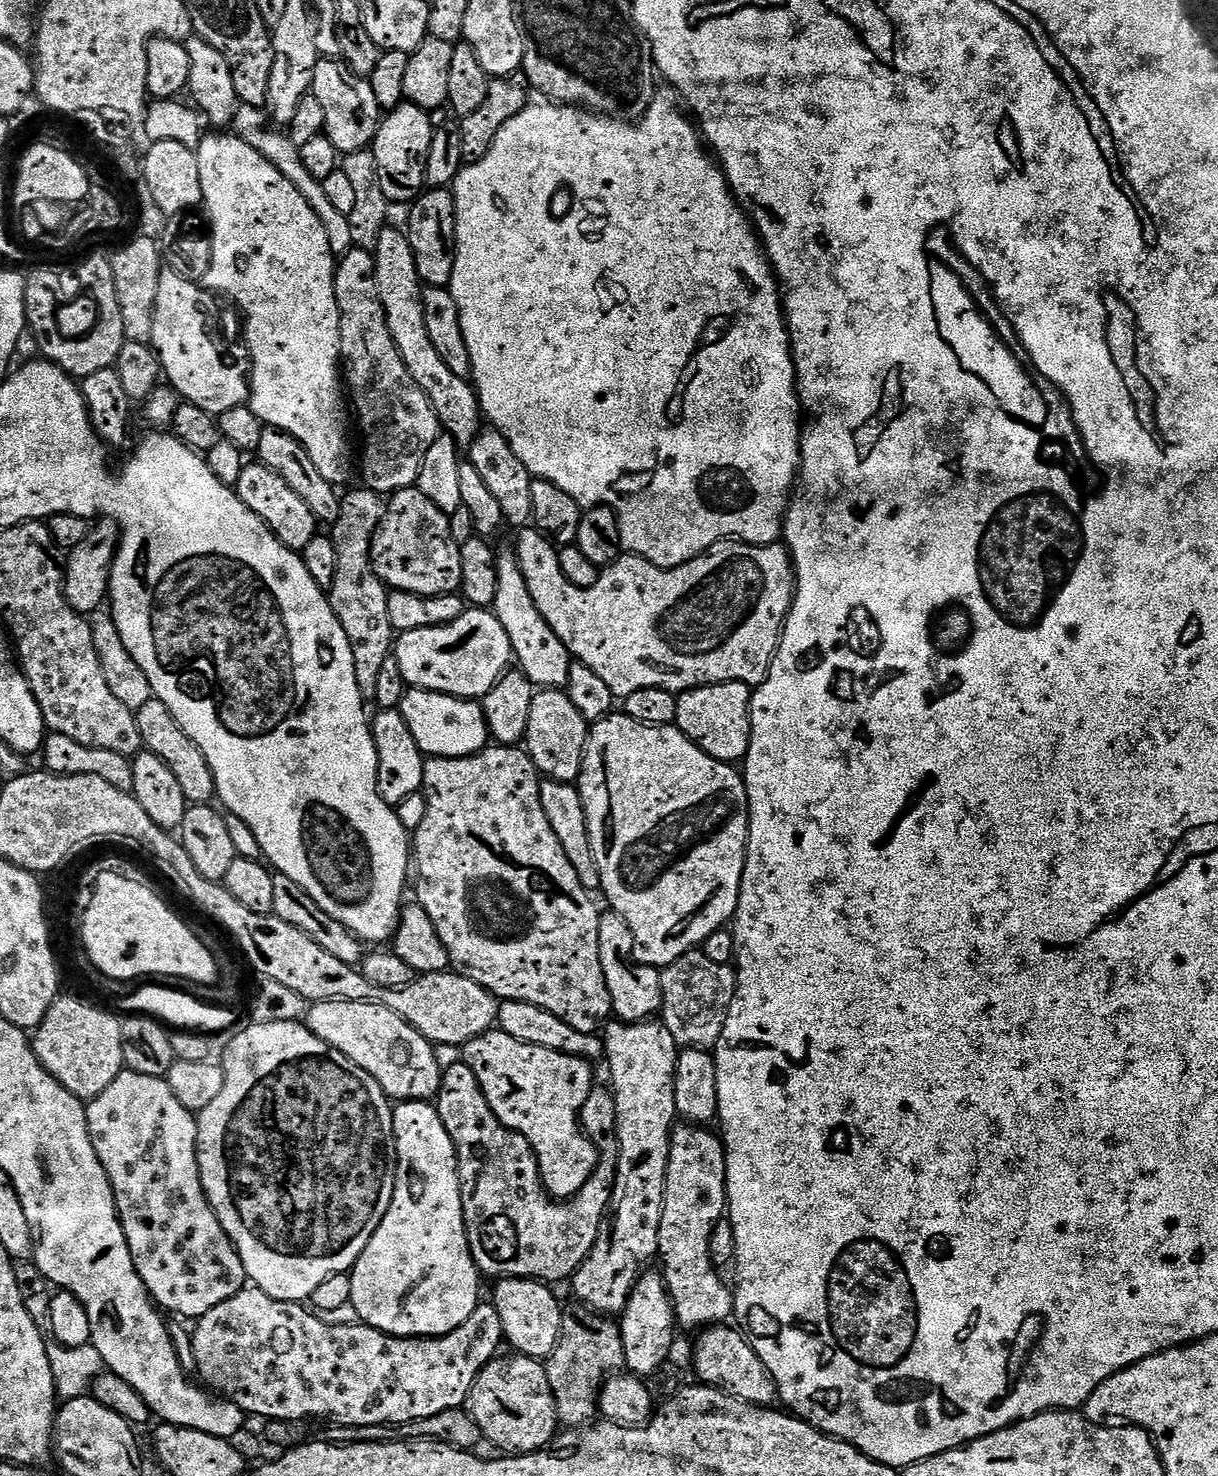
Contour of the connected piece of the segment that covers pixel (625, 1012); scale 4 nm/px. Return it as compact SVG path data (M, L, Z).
M608 910L601 915L598 926L598 950L602 958L606 986L610 990L615 1019L626 1024L634 1024L655 1017L664 1003L660 985L661 969L639 962L628 964L627 956L637 951L636 939L630 926L617 912Z

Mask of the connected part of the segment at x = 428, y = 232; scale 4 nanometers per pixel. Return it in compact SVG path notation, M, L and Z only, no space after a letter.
M447 187L430 188L413 200L408 212L406 235L414 250L418 274L430 288L448 288L456 261L456 198Z

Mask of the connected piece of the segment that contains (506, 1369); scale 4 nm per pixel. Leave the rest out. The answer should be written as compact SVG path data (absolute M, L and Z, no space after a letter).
M519 1354L507 1364L501 1358L493 1358L478 1374L466 1401L467 1411L482 1430L484 1440L501 1448L504 1454L542 1452L561 1427L556 1409L554 1390L550 1386L548 1369L539 1360L531 1360Z

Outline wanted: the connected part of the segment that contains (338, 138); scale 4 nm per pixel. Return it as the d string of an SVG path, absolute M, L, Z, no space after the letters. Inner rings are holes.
M321 58L316 63L310 95L318 98L322 110L326 110L324 135L340 154L365 151L376 139L376 132L380 128L382 119L382 109L378 106L378 98L374 98L371 79L353 72L339 59Z

